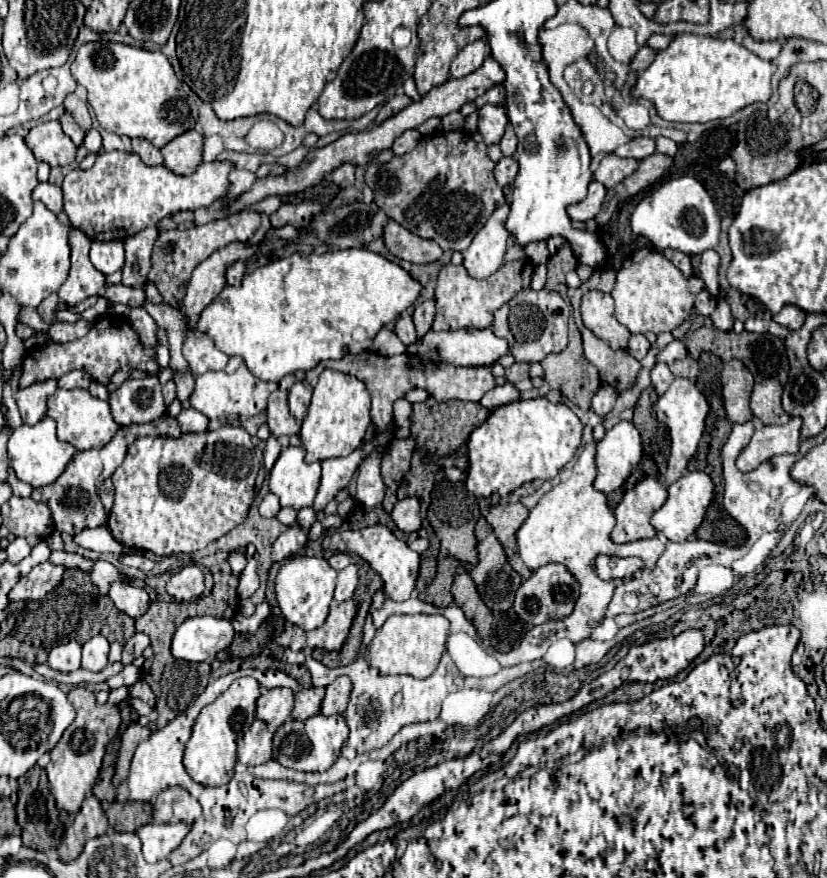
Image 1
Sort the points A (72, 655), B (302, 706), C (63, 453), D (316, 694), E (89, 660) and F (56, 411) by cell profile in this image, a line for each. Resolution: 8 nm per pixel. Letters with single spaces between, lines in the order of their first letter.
A
B D
C
E
F

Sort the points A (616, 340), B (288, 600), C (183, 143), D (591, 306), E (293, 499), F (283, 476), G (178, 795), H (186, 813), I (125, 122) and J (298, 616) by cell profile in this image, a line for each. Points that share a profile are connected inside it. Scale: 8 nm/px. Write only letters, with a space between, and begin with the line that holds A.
A D
B J
C
E F
G H
I

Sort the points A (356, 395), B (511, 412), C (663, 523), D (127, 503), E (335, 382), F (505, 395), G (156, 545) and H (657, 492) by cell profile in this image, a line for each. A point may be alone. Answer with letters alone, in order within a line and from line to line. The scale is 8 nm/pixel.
A E
B
C
D G
F
H

